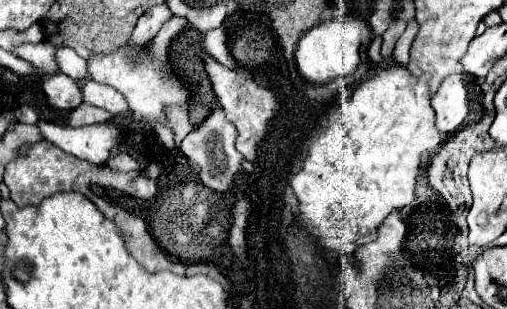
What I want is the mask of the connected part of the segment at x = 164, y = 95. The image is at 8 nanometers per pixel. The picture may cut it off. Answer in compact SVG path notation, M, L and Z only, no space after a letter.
M171 17L161 27L159 35L153 39L151 51L145 53L145 57L143 57L143 61L139 63L137 69L129 67L127 55L123 55L127 51L123 47L117 49L115 53L111 53L111 55L95 55L89 61L89 71L91 71L93 81L109 85L109 87L117 89L119 93L123 93L127 97L127 101L129 101L129 105L131 105L131 109L133 109L135 115L145 117L149 123L161 123L161 125L165 125L163 107L167 103L187 105L189 95L191 95L191 91L187 89L187 85L183 85L181 79L171 71L171 63L167 59L167 49L169 49L171 39L175 39L175 35L179 35L185 27L187 27L187 19L183 19L183 17Z

